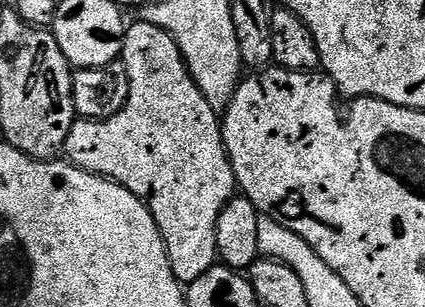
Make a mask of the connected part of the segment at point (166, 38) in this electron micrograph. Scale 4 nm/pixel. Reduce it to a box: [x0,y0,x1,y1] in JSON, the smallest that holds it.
[62,22,238,286]

